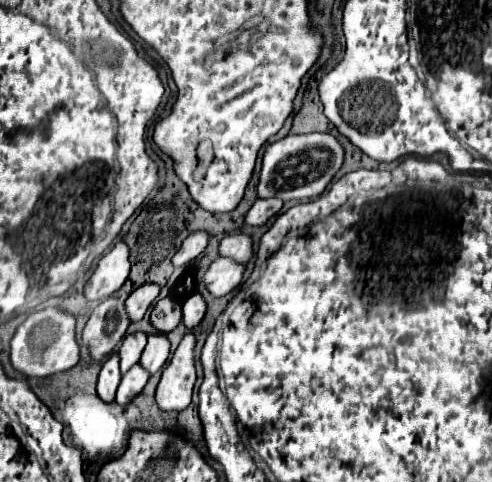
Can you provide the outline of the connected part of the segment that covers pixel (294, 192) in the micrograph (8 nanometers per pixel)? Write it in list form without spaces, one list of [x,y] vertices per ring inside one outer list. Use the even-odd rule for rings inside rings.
[[[288,134],[282,140],[270,144],[262,158],[262,170],[258,178],[258,198],[280,200],[308,200],[324,192],[332,176],[344,162],[344,150],[332,134]]]

